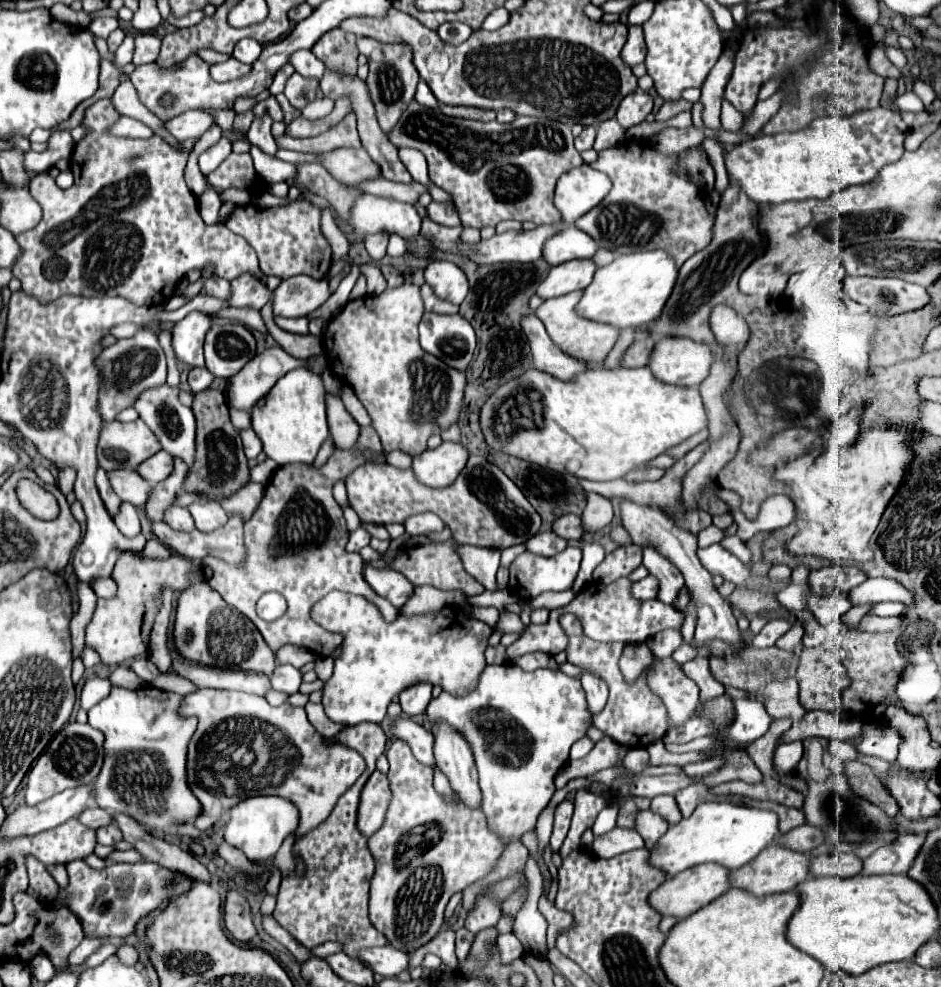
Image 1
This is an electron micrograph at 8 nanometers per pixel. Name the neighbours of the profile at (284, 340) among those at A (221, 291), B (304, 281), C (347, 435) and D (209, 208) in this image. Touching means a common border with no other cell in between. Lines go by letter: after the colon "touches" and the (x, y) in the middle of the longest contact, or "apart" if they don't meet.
A: apart
B: touches (271, 309)
C: apart
D: apart

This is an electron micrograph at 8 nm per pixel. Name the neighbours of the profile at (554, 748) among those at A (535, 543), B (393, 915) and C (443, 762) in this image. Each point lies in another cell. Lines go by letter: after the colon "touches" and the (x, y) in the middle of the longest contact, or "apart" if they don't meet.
A: apart
B: touches (491, 830)
C: touches (471, 752)

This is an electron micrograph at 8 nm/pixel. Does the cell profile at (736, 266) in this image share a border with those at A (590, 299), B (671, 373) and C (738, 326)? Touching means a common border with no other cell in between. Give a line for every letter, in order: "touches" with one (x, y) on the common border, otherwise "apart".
A: touches (667, 298)
B: touches (686, 338)
C: touches (710, 314)

